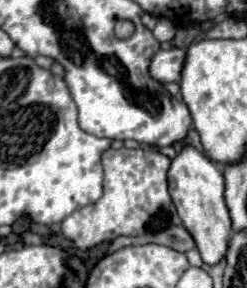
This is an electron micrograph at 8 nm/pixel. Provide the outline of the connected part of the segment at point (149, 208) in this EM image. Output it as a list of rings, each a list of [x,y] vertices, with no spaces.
[[[105,150],[101,156],[105,182],[103,196],[85,208],[75,210],[61,222],[61,232],[69,238],[79,250],[89,250],[103,242],[113,242],[119,236],[137,236],[147,230],[151,216],[171,204],[167,192],[167,170],[171,160],[159,152],[151,150]]]

